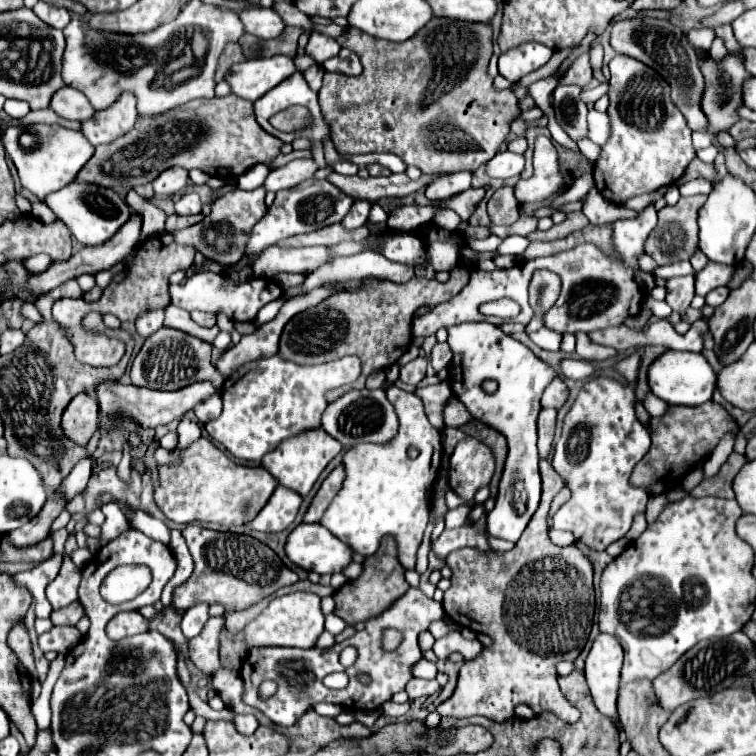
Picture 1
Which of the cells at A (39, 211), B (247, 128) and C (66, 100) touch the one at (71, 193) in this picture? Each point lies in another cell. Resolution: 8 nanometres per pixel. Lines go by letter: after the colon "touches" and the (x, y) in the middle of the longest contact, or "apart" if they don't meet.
A: touches (50, 209)
B: touches (98, 185)
C: apart

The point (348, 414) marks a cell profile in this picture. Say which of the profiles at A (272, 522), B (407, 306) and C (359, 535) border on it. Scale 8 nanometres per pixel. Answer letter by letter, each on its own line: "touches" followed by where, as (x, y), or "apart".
A: apart
B: touches (345, 392)
C: touches (397, 431)

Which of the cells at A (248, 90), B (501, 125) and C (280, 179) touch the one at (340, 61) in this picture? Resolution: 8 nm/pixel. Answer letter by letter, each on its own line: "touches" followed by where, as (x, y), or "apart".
A: apart
B: touches (346, 74)
C: apart

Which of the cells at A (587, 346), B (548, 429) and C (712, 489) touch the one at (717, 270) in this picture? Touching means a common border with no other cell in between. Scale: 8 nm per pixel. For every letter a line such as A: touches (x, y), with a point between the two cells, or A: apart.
A: apart
B: apart
C: apart

